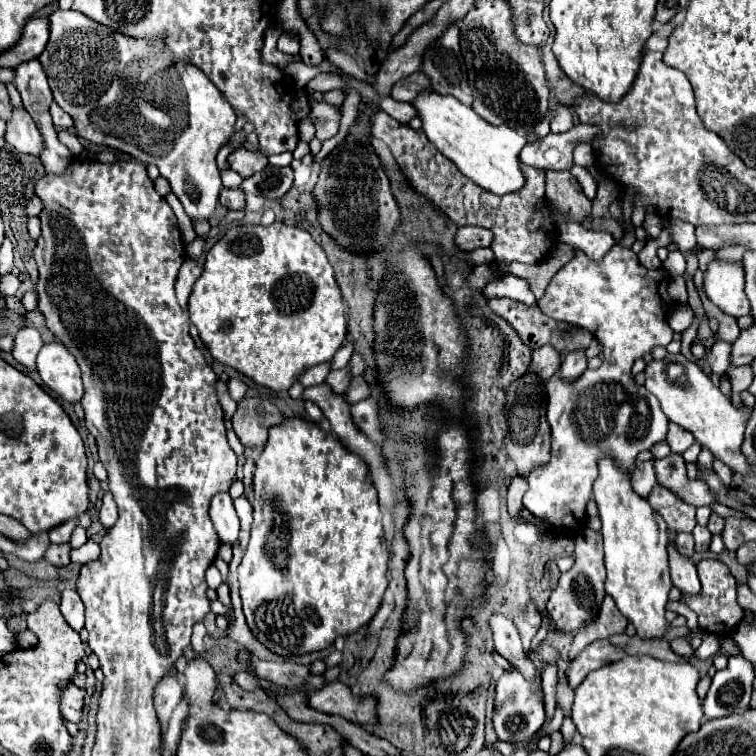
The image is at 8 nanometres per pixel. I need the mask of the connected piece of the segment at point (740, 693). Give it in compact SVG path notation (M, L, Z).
M743 656L729 658L727 668L715 672L711 688L703 700L705 718L711 720L747 710L753 680L755 670L751 662L747 662Z

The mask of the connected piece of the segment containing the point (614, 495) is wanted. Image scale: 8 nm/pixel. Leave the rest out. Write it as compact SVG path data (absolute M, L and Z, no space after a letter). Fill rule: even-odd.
M613 460L599 462L599 476L593 484L593 496L599 506L599 518L603 522L605 544L605 568L607 582L605 592L615 600L619 612L635 626L641 638L665 638L669 628L665 610L669 602L671 578L667 562L669 530L665 520L655 514L649 502L637 496L631 488L631 478L613 464Z

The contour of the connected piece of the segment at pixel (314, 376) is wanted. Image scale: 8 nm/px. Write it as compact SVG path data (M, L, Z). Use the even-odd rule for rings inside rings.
M321 364L321 366L313 366L309 368L305 374L301 374L299 378L299 384L301 386L315 386L315 384L323 384L325 376L329 374L329 364Z

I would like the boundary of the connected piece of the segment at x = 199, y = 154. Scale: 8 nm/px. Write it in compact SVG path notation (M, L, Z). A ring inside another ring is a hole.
M57 10L49 16L49 22L51 38L39 60L47 72L55 102L75 122L75 134L93 144L125 152L145 164L155 164L161 176L171 182L173 194L179 198L191 220L209 218L215 212L221 190L215 156L233 136L237 120L235 110L225 96L221 96L217 86L195 64L191 66L187 60L173 60L173 54L161 40L155 40L153 44L147 40L133 40L131 36L93 22L77 10ZM129 110L133 110L133 118L143 118L151 128L129 128L133 126Z

